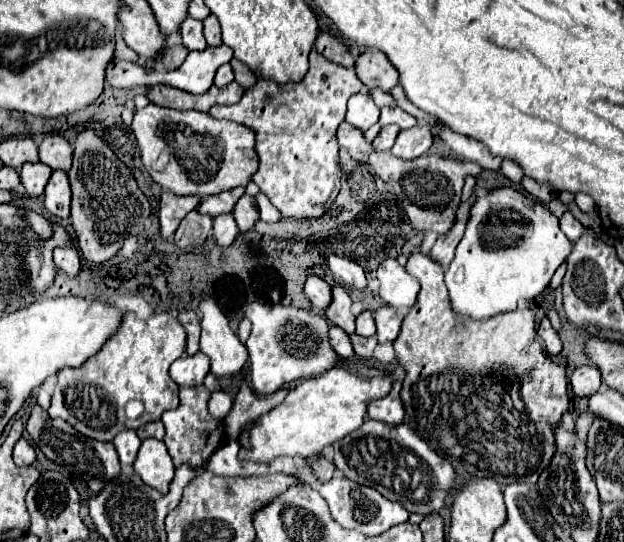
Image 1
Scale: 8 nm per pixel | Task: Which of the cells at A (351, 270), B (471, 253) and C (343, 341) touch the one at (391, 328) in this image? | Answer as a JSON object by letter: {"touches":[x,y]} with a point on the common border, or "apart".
{"A":"apart","B":"apart","C":"apart"}

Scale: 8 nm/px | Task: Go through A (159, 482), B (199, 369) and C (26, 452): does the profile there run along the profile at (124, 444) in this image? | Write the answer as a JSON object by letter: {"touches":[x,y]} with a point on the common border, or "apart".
{"A":{"touches":[136,454]},"B":"apart","C":"apart"}

